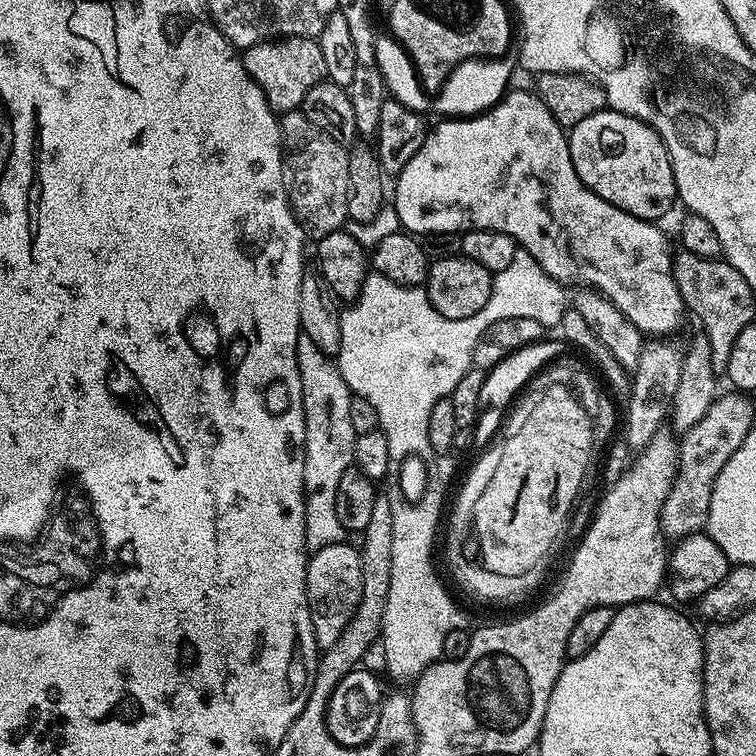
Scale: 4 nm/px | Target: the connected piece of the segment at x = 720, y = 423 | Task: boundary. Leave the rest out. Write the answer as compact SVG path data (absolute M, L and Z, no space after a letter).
M744 394L732 395L736 396L717 395L710 410L706 410L706 414L702 414L702 422L698 422L698 426L691 428L679 441L680 462L676 465L676 477L670 486L670 494L666 494L666 502L660 511L660 531L669 541L677 542L684 536L692 536L696 532L705 531L710 514L710 494L714 494L714 482L718 478L718 474L722 474L722 466L726 466L726 462L730 462L734 450L738 450L738 446L744 441L750 426L754 423L752 404L748 401L751 399Z

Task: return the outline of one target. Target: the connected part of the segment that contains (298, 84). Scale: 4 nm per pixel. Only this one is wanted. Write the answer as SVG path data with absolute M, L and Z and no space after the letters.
M289 36L278 40L264 40L261 44L243 49L242 59L250 78L254 78L254 82L264 91L268 105L277 114L297 111L300 103L306 98L306 94L310 94L310 90L314 90L314 86L318 86L321 80L325 79L326 61L322 59L320 41L310 36Z

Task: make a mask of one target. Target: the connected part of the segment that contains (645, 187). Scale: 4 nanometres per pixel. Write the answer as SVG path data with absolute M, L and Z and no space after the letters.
M605 110L582 118L567 133L578 178L606 202L643 220L659 221L677 203L674 170L658 133L638 118Z

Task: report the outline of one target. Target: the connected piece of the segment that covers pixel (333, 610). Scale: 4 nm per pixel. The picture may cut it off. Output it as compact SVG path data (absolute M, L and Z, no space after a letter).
M341 542L326 546L322 550L318 550L317 552L311 553L311 555L309 555L308 573L306 574L306 598L308 599L308 609L310 610L310 622L314 626L314 638L316 639L317 645L319 645L321 649L328 649L338 642L338 638L342 636L342 632L346 630L347 626L351 622L351 619L354 618L355 611L358 610L359 602L362 600L362 588L362 562L360 561L359 547L353 546L353 548L351 548L351 546L348 545L348 542Z

